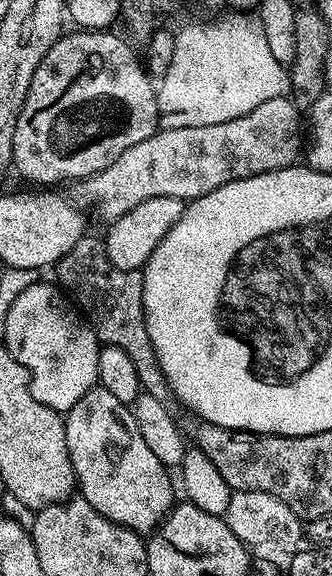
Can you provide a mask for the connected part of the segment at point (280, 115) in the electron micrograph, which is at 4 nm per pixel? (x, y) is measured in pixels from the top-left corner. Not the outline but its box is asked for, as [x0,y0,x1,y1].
[69,96,303,223]

